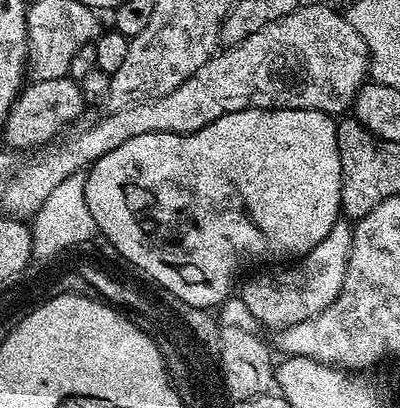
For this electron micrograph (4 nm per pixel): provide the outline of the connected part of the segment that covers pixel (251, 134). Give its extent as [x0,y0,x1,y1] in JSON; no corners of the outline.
[84,110,342,311]

